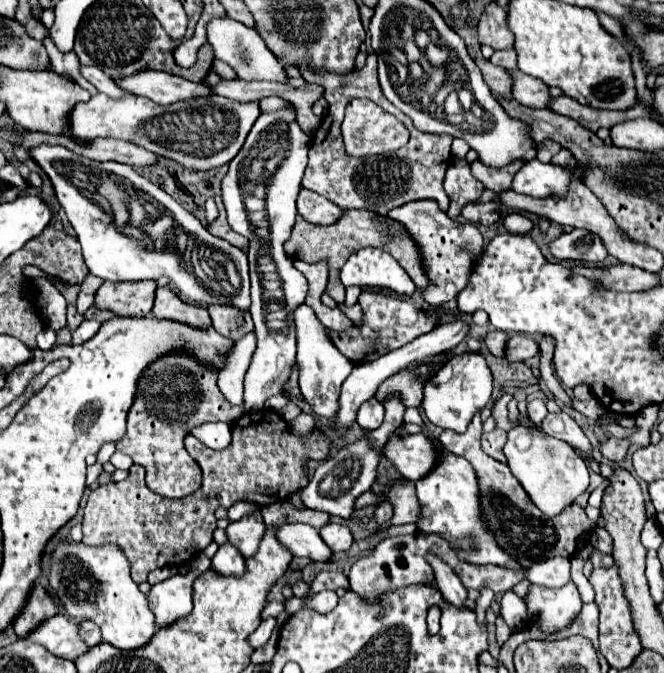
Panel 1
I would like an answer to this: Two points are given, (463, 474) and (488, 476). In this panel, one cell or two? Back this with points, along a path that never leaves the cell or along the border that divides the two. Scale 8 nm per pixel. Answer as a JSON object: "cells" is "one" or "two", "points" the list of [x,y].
{"cells":"two","points":[[438,439],[439,443],[447,451],[467,459],[475,468],[480,487],[481,507],[489,529],[492,531]]}

